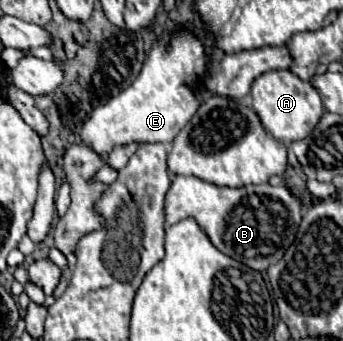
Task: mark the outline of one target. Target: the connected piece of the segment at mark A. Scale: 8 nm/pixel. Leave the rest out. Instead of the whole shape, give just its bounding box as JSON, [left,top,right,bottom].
[251,70,325,144]

